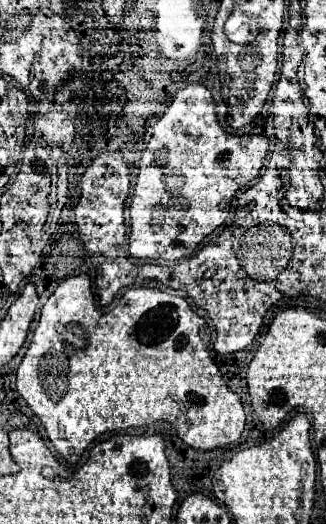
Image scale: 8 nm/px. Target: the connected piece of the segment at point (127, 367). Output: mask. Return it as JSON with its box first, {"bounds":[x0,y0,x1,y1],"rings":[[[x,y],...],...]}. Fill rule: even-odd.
{"bounds":[16,275,246,467],"rings":[[[78,275],[62,281],[42,307],[32,343],[17,370],[16,385],[32,413],[42,421],[48,439],[70,467],[82,459],[86,447],[100,433],[144,427],[154,421],[174,425],[184,445],[198,451],[212,451],[240,439],[246,415],[236,393],[222,381],[208,347],[210,327],[190,309],[186,299],[158,289],[134,287],[114,307],[102,313],[92,295],[88,275]]]}

